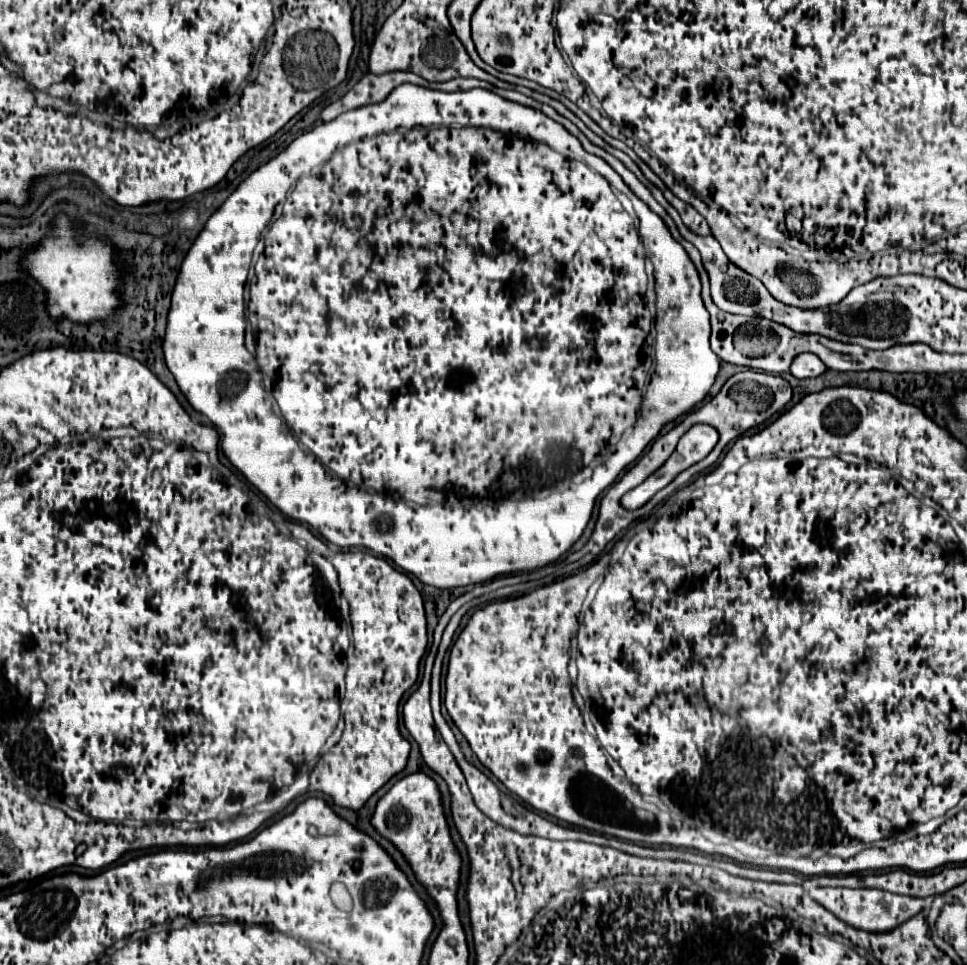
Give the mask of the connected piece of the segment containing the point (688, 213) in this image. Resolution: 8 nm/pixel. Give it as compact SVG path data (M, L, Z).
M657 182L657 188L663 192L663 196L675 206L675 210L679 212L679 216L681 216L681 220L683 220L683 224L689 228L689 230L693 230L695 234L703 234L703 236L711 236L711 228L709 228L709 224L707 224L707 220L693 208L693 206L689 206L689 204L685 204L685 202L681 202L677 196L673 196L669 190L667 190L667 186L663 184L663 182Z

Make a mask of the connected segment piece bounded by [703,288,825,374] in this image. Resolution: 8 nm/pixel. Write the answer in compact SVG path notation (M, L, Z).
M703 288L703 302L711 314L711 350L717 352L717 356L721 358L721 344L725 344L725 348L723 348L725 362L745 366L747 358L753 356L753 358L761 360L759 370L765 370L771 374L781 374L781 372L789 370L789 366L797 354L801 354L801 352L817 354L817 350L813 350L813 346L825 346L825 344L821 344L819 336L815 336L815 334L801 334L801 332L791 330L789 326L783 326L783 324L777 324L777 322L771 322L765 318L747 318L747 316L735 316L735 314L723 312L713 304L709 290L705 290L705 288Z

